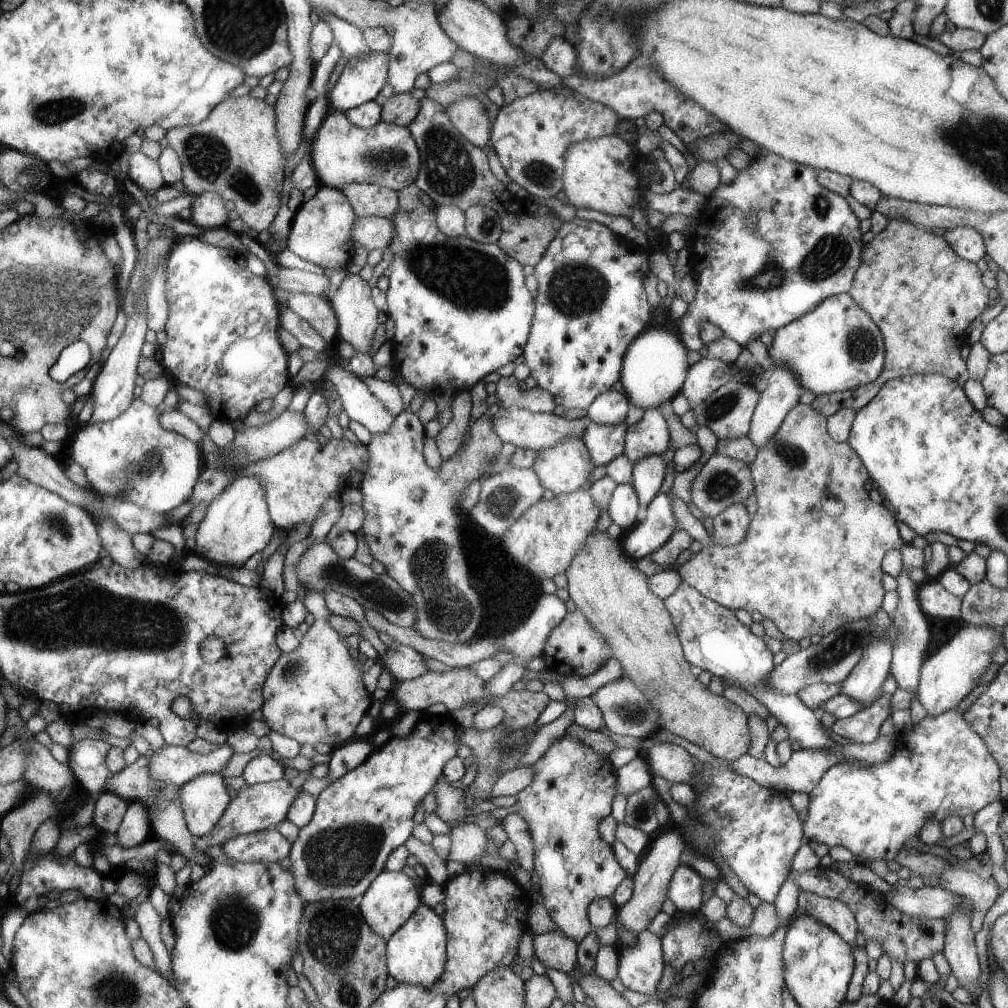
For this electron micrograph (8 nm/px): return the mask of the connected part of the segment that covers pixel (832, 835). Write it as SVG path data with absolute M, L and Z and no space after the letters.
M954 707L953 709L944 711L939 715L926 715L920 722L913 725L913 730L906 734L902 742L898 741L898 745L893 752L892 758L888 762L876 763L875 765L869 765L868 763L855 763L854 761L842 761L833 764L820 779L820 782L816 785L816 788L808 795L809 800L809 813L806 820L803 822L804 839L809 842L814 841L818 843L824 843L826 846L833 847L836 845L845 846L855 859L866 863L867 865L874 862L874 860L895 860L895 856L905 848L908 840L914 840L919 838L921 830L926 826L928 821L941 822L949 815L954 815L960 818L965 816L972 816L976 814L981 808L984 808L987 804L1002 800L1000 797L1000 767L996 762L996 759L990 754L986 743L983 738L980 738L979 734L968 724L965 717L965 712Z

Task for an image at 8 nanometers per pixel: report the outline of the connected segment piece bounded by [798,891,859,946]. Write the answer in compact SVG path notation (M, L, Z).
M802 891L799 894L798 910L835 930L850 946L855 944L858 923L851 908L839 899L829 899Z

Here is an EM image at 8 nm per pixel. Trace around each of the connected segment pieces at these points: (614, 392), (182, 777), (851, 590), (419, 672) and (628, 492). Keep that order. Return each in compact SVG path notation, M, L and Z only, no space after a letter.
M620 388L610 389L599 394L594 404L590 405L584 414L599 425L615 425L625 422L631 402Z
M225 742L207 755L174 745L166 745L162 750L149 753L148 768L151 778L178 787L204 773L221 774L221 770L227 767L232 758L234 749Z
M799 402L788 412L778 432L758 450L756 458L749 467L755 484L753 494L757 498L758 510L756 514L751 516L751 523L746 536L740 544L731 547L708 546L700 550L698 554L692 554L690 560L676 571L681 580L688 586L695 588L706 598L730 610L735 611L742 608L742 610L747 610L749 613L752 613L753 610L758 610L762 616L774 622L776 628L785 636L784 638L790 638L790 640L800 641L802 638L810 638L814 634L822 637L826 636L849 622L866 619L877 610L882 609L882 601L886 593L881 583L883 574L881 569L882 559L885 552L899 549L905 542L902 541L898 533L896 518L892 510L883 504L874 503L870 499L869 491L866 490L866 480L868 480L869 474L860 457L850 448L847 442L834 442L830 434L828 434L827 418L817 413L809 404Z
M402 643L389 646L383 655L378 655L376 660L389 670L396 682L415 679L430 671L424 665L423 656L414 647Z
M631 484L618 485L609 502L609 515L614 524L629 531L640 520L640 503Z

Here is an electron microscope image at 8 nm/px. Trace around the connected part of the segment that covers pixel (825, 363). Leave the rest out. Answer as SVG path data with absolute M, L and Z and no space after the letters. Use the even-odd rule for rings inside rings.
M848 293L828 297L812 312L775 330L772 344L767 348L773 366L787 367L804 388L816 395L851 391L867 385L880 376L885 361L885 346L878 325L854 302Z

